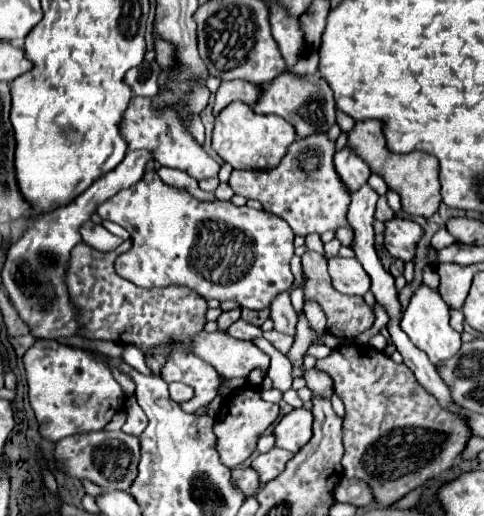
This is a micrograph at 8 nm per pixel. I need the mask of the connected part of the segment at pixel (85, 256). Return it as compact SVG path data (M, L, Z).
M126 240L122 246L110 252L100 252L80 242L72 250L70 268L68 268L68 288L72 302L80 308L80 334L90 340L112 340L122 344L136 344L144 352L154 348L156 344L164 344L170 340L188 342L190 336L204 328L204 314L208 304L196 296L190 288L140 288L114 272L114 260L122 252L130 250L132 240Z

